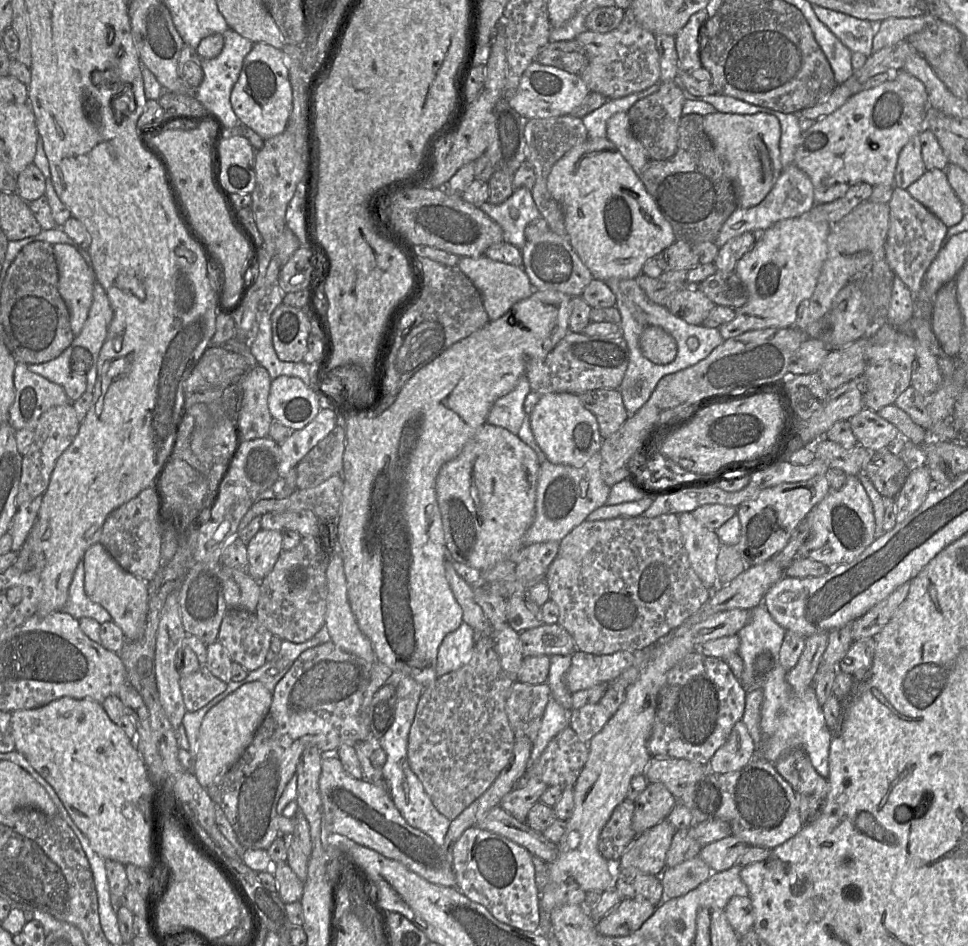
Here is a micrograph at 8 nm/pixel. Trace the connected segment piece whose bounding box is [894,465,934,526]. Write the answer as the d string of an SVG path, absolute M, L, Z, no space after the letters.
M924 465L912 467L894 499L895 526L914 513L923 503L927 494L933 490L927 468Z

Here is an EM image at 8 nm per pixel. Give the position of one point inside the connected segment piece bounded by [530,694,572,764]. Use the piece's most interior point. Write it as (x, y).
(555, 718)

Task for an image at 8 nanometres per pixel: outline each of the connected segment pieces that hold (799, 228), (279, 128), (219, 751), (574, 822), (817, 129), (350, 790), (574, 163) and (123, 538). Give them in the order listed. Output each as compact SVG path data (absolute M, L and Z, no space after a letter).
M809 212L804 215L786 219L765 230L757 236L751 251L737 263L736 274L746 284L749 292L747 302L735 309L735 318L718 330L724 340L736 337L747 331L765 328L788 328L797 320L797 308L801 302L809 300L814 292L818 277L827 257L827 238L831 224L826 220L813 220Z
M254 43L244 59L230 102L240 123L254 130L263 139L285 131L292 110L292 89L287 60L282 49L265 43Z
M248 682L213 706L199 729L198 751L193 774L205 788L225 775L252 743L255 733L269 712L272 692L261 682Z
M732 609L716 613L695 625L684 622L654 646L638 679L625 691L625 699L617 712L589 742L589 756L574 785L574 810L566 821L566 830L557 843L556 859L548 863L549 880L574 882L585 892L605 891L614 886L615 863L609 862L598 848L599 835L612 812L625 798L631 779L644 774L652 757L648 750L658 695L668 671L688 654L695 645L732 636L746 625L750 610Z
M887 80L879 86L855 93L837 110L815 121L809 129L802 132L795 152L796 165L812 182L815 204L833 202L859 183L867 183L872 187L894 186L898 155L914 135L925 129L924 117L925 110L909 102L907 93L895 81Z
M337 750L323 753L319 789L324 828L329 834L345 836L396 860L433 884L457 888L453 865L448 862L442 846L406 821L387 789L350 775L338 758Z
M588 137L586 141L569 150L553 165L548 175L547 188L563 210L571 246L594 279L636 279L649 259L655 258L676 241L671 225L660 212L639 175L615 144L606 137Z
M159 486L145 488L109 514L99 543L124 570L144 581L152 581L161 569L162 533L171 525L172 513Z

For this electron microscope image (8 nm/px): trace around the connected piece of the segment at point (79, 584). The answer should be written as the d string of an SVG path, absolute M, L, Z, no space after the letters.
M83 560L78 563L75 569L69 586L68 598L62 611L77 619L82 617L95 619L100 624L112 621L109 612L98 603L90 600L85 593Z

